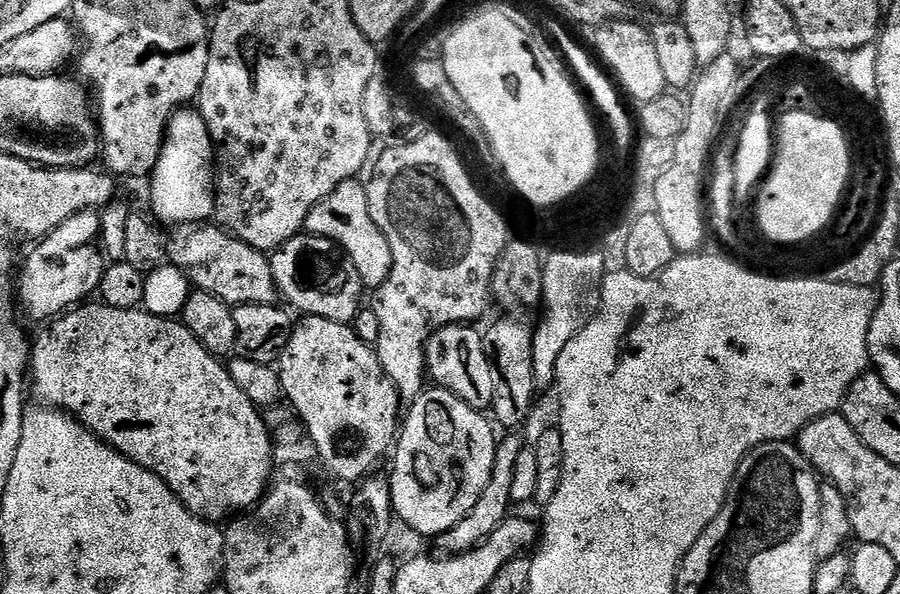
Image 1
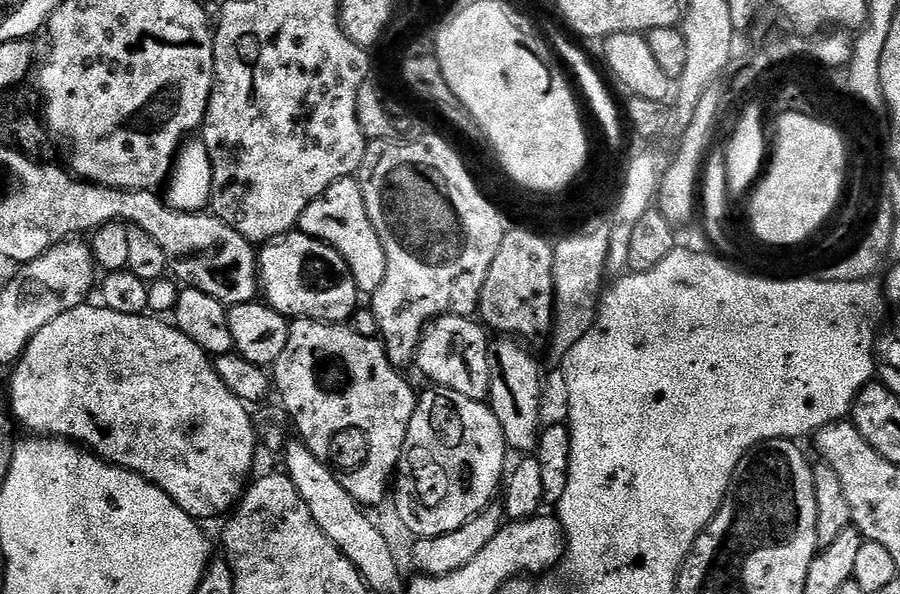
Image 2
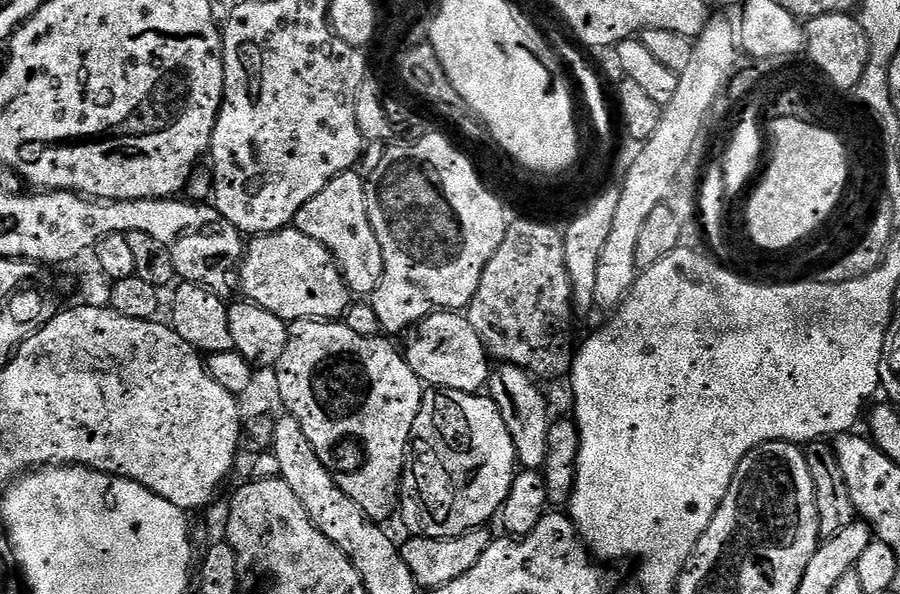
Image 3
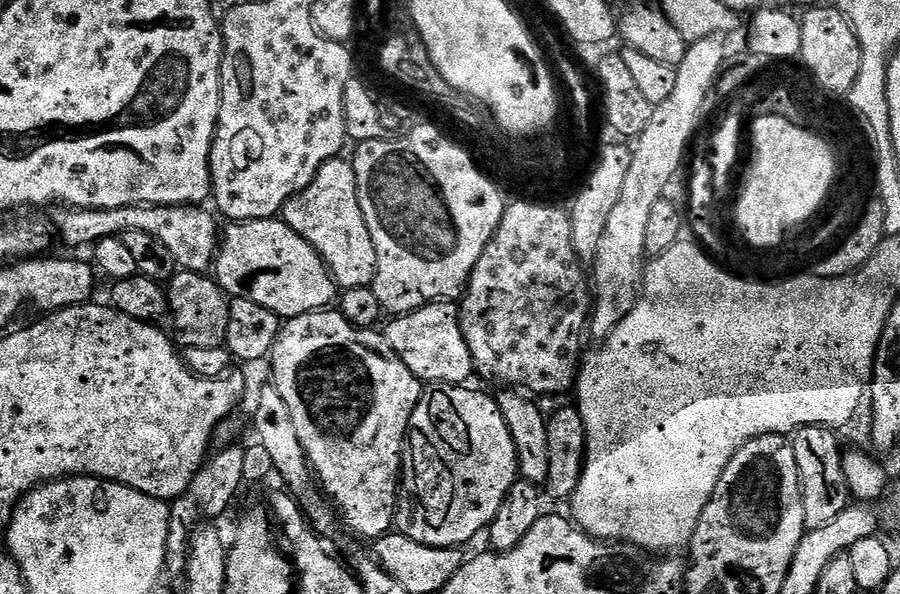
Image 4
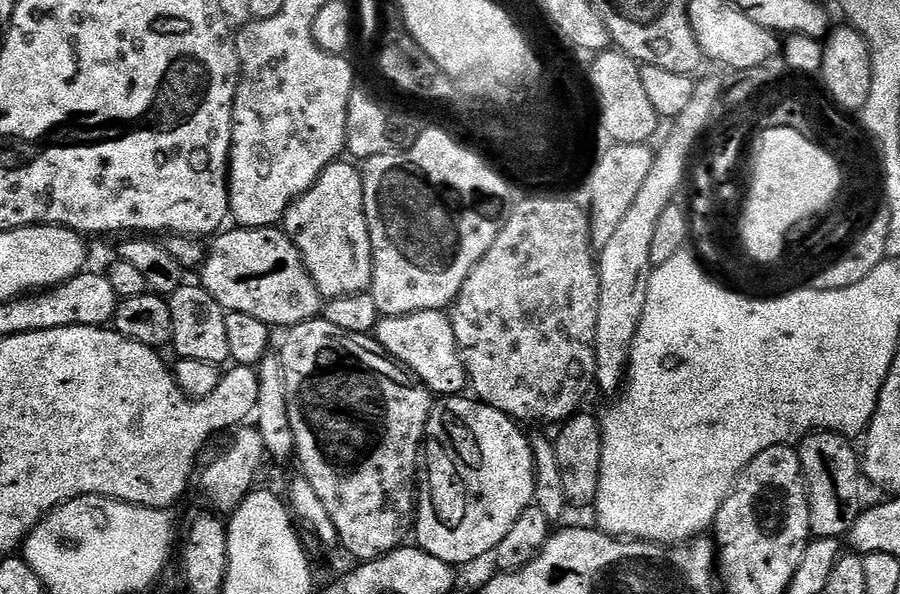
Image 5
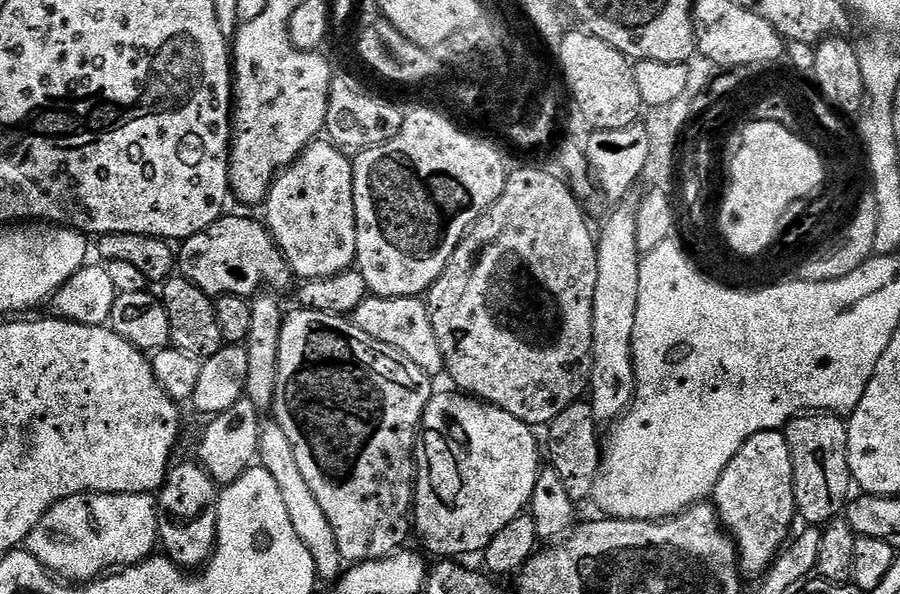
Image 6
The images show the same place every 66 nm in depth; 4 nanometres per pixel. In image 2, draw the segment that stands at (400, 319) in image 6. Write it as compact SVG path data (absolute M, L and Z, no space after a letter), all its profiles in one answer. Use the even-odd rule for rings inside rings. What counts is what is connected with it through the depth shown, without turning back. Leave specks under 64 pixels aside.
M439 316L425 327L420 345L416 348L414 364L415 367L420 367L420 372L426 379L433 380L433 385L484 402L488 400L490 390L489 343L489 333L475 319L466 316Z

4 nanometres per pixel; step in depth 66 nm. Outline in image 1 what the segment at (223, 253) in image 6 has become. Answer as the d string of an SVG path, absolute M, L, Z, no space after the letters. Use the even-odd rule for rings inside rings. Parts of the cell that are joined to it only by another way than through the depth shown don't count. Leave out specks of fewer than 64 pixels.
M301 234L275 249L270 259L277 293L283 299L285 296L297 313L351 325L361 312L360 299L366 295L364 283L354 262L350 262L347 254L334 242L321 236Z

